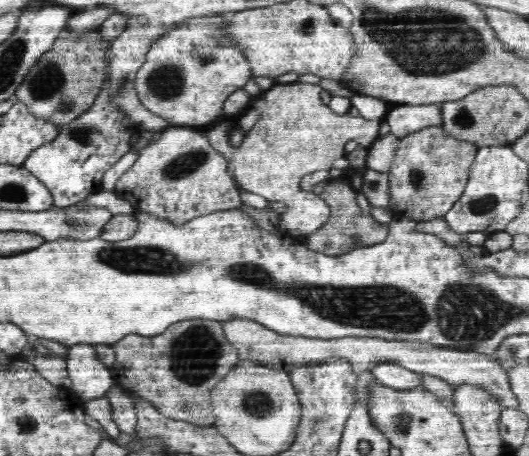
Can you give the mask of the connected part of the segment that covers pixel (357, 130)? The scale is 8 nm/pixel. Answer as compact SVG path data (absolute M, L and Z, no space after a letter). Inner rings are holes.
M298 81L274 86L265 91L261 100L253 102L261 112L261 120L246 132L239 147L232 147L229 142L234 127L229 121L211 125L209 138L213 138L213 146L221 150L227 164L232 166L237 188L262 196L268 202L281 202L286 208L281 214L282 231L299 230L302 236L307 236L327 222L330 208L319 195L301 190L301 180L306 175L332 169L335 160L344 157L352 145L370 147L379 138L381 120L331 112L321 102L319 84Z

